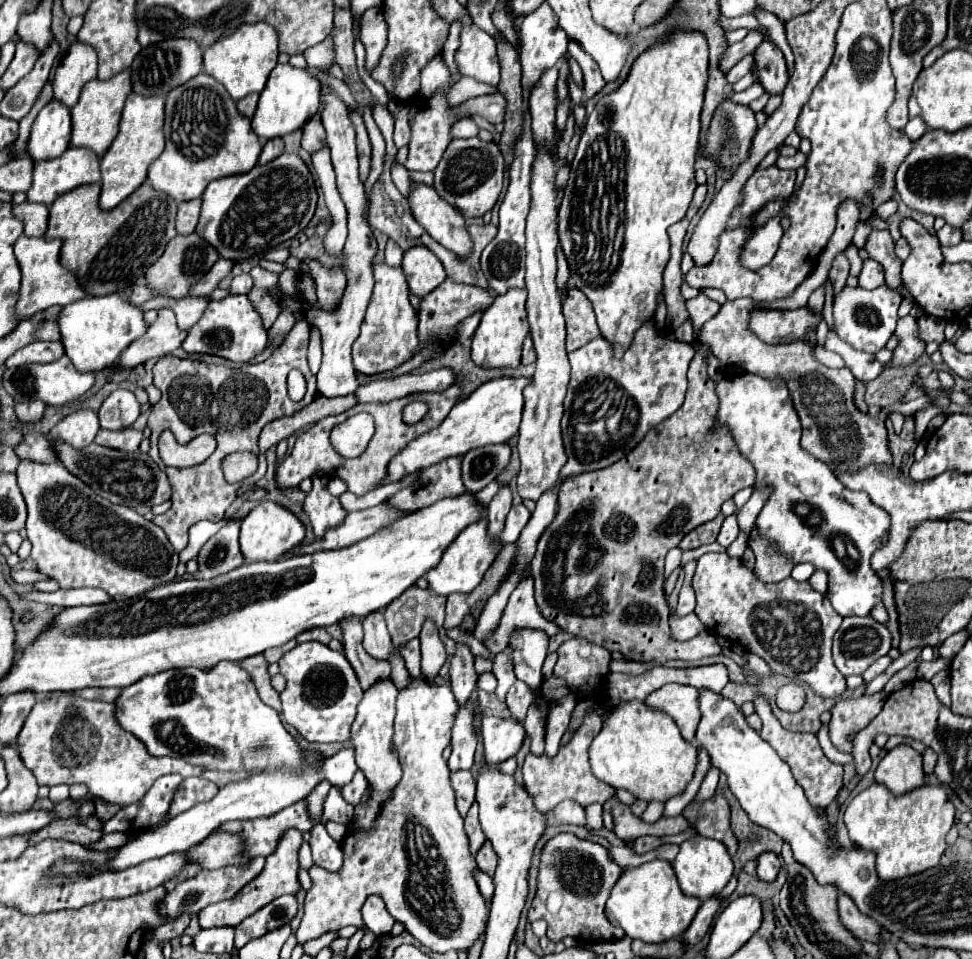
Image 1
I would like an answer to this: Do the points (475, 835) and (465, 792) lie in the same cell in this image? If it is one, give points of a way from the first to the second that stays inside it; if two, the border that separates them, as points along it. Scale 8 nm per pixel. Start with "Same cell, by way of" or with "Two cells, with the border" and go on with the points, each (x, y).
Two cells, with the border (463, 817), (465, 817), (465, 815), (468, 813), (470, 806), (472, 806), (475, 800)

